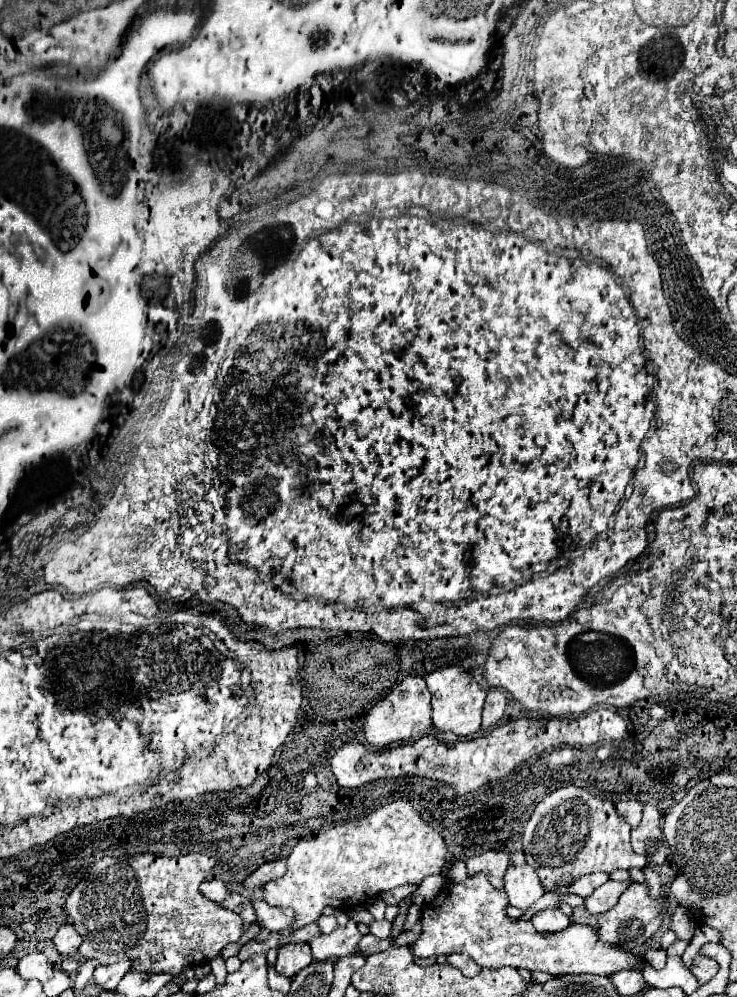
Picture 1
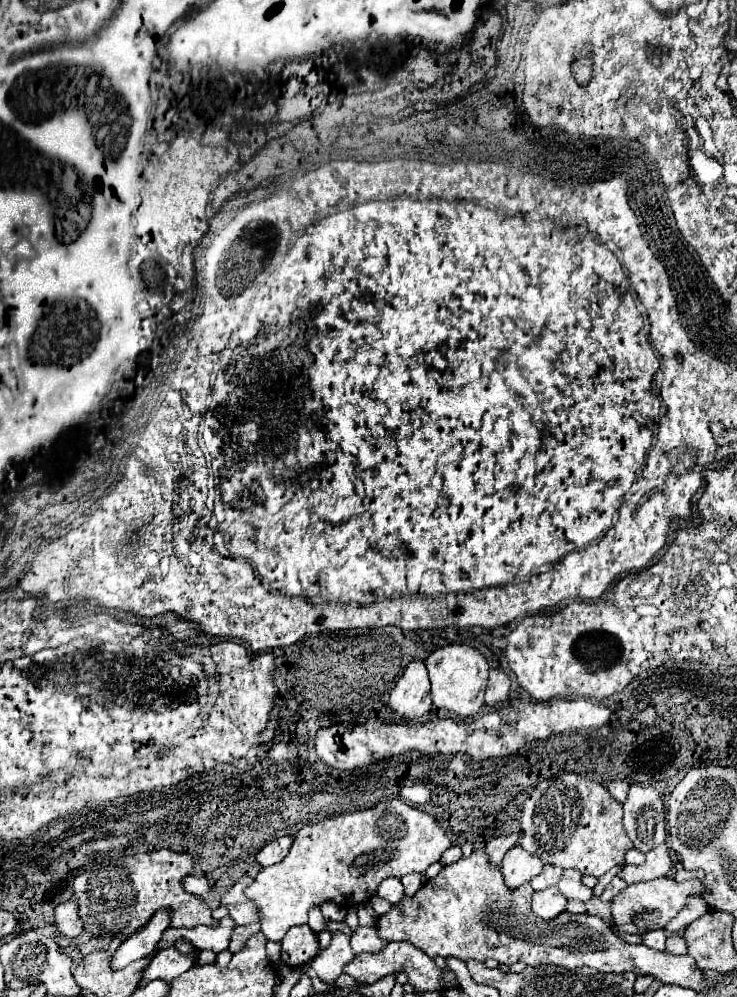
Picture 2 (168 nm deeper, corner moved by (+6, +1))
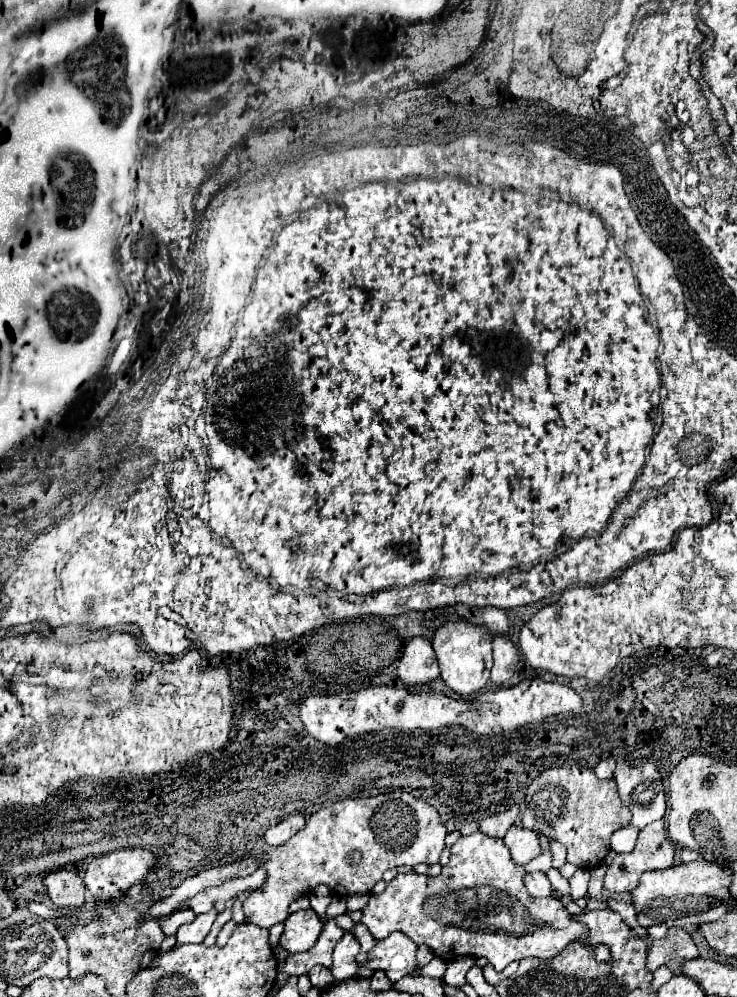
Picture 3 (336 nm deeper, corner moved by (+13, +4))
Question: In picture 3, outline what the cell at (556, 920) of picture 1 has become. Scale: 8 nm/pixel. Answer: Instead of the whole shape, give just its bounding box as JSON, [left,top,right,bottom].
[524,871,552,897]

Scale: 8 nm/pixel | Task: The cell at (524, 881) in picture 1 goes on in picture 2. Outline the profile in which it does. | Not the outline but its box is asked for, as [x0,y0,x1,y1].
[501,846,543,890]

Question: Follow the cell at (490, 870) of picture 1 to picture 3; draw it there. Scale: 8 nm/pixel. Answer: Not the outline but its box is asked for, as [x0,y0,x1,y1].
[480,805,520,837]

